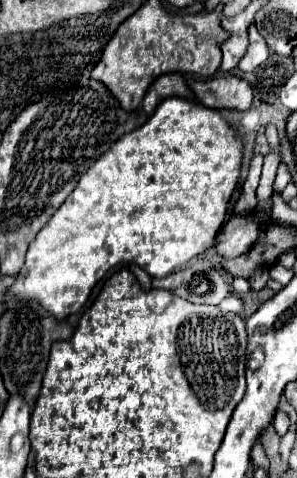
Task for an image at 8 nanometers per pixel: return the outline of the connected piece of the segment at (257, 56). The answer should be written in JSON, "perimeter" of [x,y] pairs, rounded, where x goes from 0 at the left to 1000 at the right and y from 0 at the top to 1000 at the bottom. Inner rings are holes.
{"perimeter":[[[845,50],[838,54],[838,100],[805,130],[805,146],[852,151],[879,130],[899,126],[899,117],[906,117],[906,100],[899,100],[886,75],[865,67],[865,59]]]}

